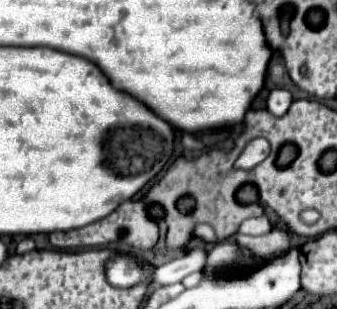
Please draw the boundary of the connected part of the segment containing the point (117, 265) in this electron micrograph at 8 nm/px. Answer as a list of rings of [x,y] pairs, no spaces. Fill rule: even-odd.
[[[122,254],[108,260],[106,276],[108,276],[108,282],[118,288],[130,288],[130,286],[136,286],[138,282],[148,280],[148,272],[134,258],[128,258]]]

